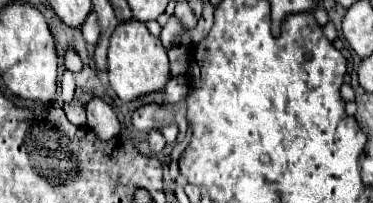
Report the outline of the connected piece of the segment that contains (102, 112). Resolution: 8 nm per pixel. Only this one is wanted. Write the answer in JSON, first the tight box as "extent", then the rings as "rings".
{"extent":[86,97,120,139],"rings":[[[94,97],[86,105],[86,115],[88,115],[88,127],[94,133],[98,133],[100,139],[110,139],[120,133],[120,123],[116,119],[116,113],[102,99]]]}

